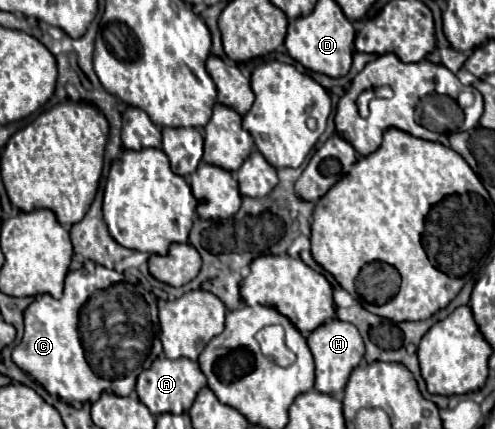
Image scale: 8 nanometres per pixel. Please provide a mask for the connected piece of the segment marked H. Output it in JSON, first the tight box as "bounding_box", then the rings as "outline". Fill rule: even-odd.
{"bounding_box":[307,319,365,397],"outline":[[[331,319],[329,323],[317,327],[307,337],[307,345],[309,345],[309,349],[313,353],[313,359],[315,359],[315,389],[319,393],[339,397],[343,393],[347,381],[349,381],[351,371],[361,363],[363,353],[365,353],[365,345],[363,345],[363,339],[361,339],[359,331],[351,323]]]}

